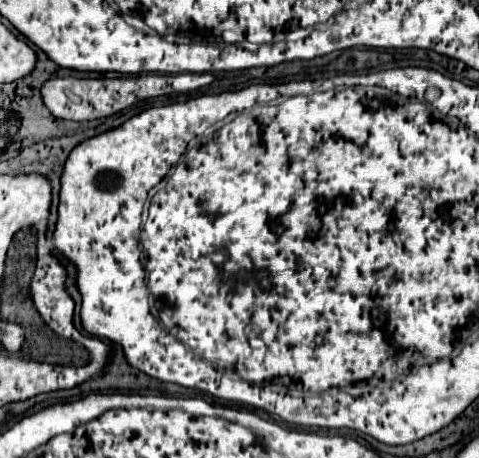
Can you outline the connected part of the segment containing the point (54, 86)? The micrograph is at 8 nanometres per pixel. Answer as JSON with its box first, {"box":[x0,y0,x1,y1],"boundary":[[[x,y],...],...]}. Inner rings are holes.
{"box":[42,73,214,121],"boundary":[[[144,73],[144,75],[126,75],[126,77],[112,77],[112,79],[108,79],[108,77],[98,77],[98,79],[64,77],[64,79],[46,81],[42,87],[42,95],[44,95],[44,103],[52,111],[52,115],[58,115],[60,119],[72,119],[72,121],[88,121],[88,119],[100,119],[100,117],[118,113],[142,99],[170,95],[170,93],[188,93],[202,85],[210,85],[212,81],[214,81],[214,77],[208,73],[204,73],[204,75]]]}

